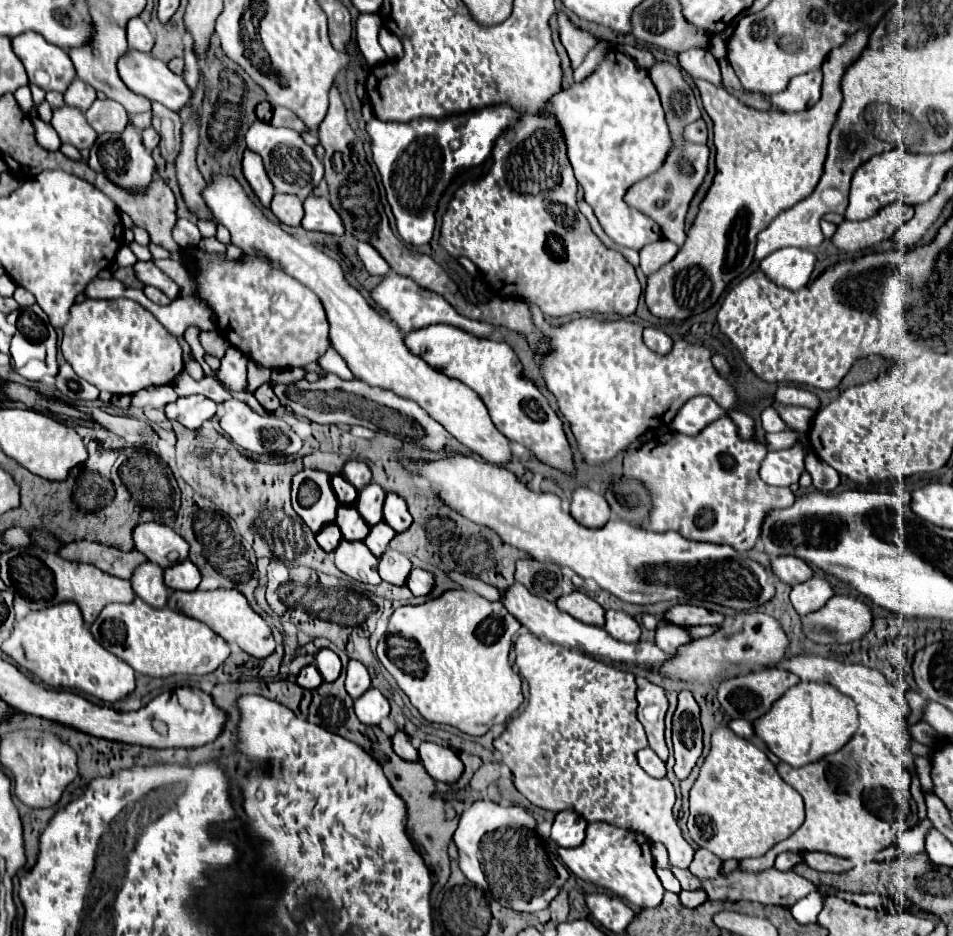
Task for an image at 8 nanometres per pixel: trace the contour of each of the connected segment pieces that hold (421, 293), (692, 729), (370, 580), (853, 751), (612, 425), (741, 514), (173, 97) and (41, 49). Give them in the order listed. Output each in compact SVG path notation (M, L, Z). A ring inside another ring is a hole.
M390 272L384 282L372 290L372 298L376 300L378 308L382 308L390 318L392 322L404 332L414 332L414 330L420 330L424 326L430 326L430 324L452 324L452 326L458 326L462 330L468 330L470 334L476 334L476 336L492 336L492 332L496 330L496 326L492 324L484 324L484 322L478 322L478 320L470 320L466 316L460 316L440 294L436 292L430 292L426 288L420 288L416 282L412 282L410 278L404 278L404 276L398 276L396 272Z
M682 690L678 694L678 708L674 712L674 772L684 780L694 768L696 760L702 754L702 724L700 708L692 692Z
M340 540L336 550L332 552L334 564L338 570L348 574L350 578L364 582L364 584L380 584L382 578L378 576L378 558L370 552L370 548L362 542Z
M848 742L842 750L838 750L836 754L830 754L830 756L824 756L822 760L814 762L814 764L806 764L802 768L792 768L788 766L786 762L780 762L778 764L778 774L782 776L782 780L786 780L794 790L800 792L800 796L804 798L804 804L806 804L806 820L804 824L786 840L778 842L770 852L766 852L764 856L758 856L758 858L746 858L740 862L740 868L742 870L750 870L750 872L758 872L758 870L766 870L766 868L772 868L774 866L774 858L780 854L780 852L810 852L810 850L816 850L816 852L828 852L828 854L834 854L834 856L840 856L840 858L858 858L858 856L864 856L864 854L870 854L870 852L878 852L882 848L888 848L900 832L916 826L918 822L918 808L916 808L916 802L910 794L910 782L912 782L912 776L910 776L910 770L904 768L904 766L896 766L896 768L888 768L882 760L878 758L860 758L860 744L858 742ZM876 790L882 790L882 798L876 800L868 798L876 796Z
M540 310L532 312L532 316L540 332L544 328L558 328L558 336L548 336L550 352L546 354L534 352L534 360L540 366L548 390L556 396L560 412L570 422L578 450L584 454L584 462L588 464L608 462L618 452L622 452L630 442L634 442L640 434L644 434L650 428L662 426L664 416L670 414L672 422L678 410L694 396L700 394L710 396L724 412L730 412L736 406L738 400L736 388L716 372L716 368L710 362L712 354L706 346L676 340L670 354L656 354L642 342L642 326L636 322L628 322L626 318L600 320L596 316L580 316L562 326L550 326Z
M722 416L704 428L698 436L684 436L684 434L662 434L660 438L648 440L638 452L624 456L622 476L624 480L634 478L650 494L650 514L644 520L642 528L652 532L680 532L684 538L698 540L698 542L712 542L712 544L728 544L740 552L754 548L760 524L764 522L764 512L768 508L788 508L794 502L794 494L788 488L774 488L762 482L758 476L760 462L766 456L766 446L758 442L740 440L736 426L730 416Z
M128 50L128 54L118 60L118 72L120 72L122 82L130 90L134 90L136 94L148 96L148 100L156 100L156 102L160 102L166 108L176 110L176 112L180 108L184 108L184 106L190 106L192 90L186 86L186 82L182 80L182 76L176 76L162 60L156 60L150 54L142 54L142 52L136 52L136 50Z
M24 32L12 38L12 46L28 72L30 84L36 84L46 92L66 92L70 82L76 78L76 70L68 52L56 44L50 44L44 40L44 36L36 32Z

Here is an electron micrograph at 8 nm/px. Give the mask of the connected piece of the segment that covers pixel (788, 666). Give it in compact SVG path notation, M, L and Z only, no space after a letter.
M796 656L796 658L780 662L778 668L794 672L800 680L832 684L834 688L838 688L842 694L850 696L856 702L856 708L862 716L860 732L864 732L864 734L868 732L868 736L872 736L872 740L884 744L894 754L908 750L908 746L912 742L912 736L908 730L908 714L910 714L908 700L906 700L904 692L900 692L896 686L892 686L878 670L872 670L872 668L866 668L860 664L842 664L842 662L836 662L830 658L822 658L822 656Z

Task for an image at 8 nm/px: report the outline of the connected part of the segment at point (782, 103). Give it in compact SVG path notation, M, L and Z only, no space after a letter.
M820 70L792 78L786 90L772 96L768 94L768 102L772 102L776 108L784 112L798 112L814 106L818 102L818 92L820 92Z

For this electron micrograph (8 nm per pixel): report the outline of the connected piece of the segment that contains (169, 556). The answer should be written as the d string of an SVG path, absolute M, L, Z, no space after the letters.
M148 522L134 528L134 544L150 562L168 568L188 558L188 542L170 526Z

